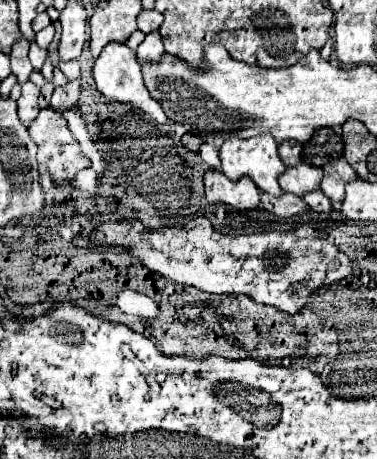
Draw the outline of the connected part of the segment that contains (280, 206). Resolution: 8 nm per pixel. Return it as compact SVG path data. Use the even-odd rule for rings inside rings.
M261 191L261 207L271 211L271 213L275 213L281 219L287 219L287 217L293 217L297 213L307 211L307 203L301 197L297 197L297 195L293 197L289 193L285 193L285 191L279 197Z

